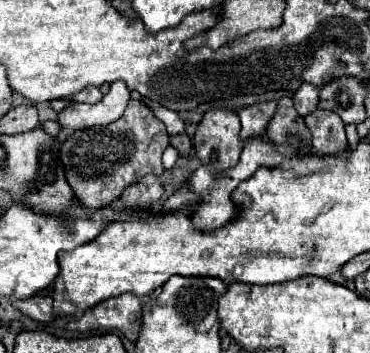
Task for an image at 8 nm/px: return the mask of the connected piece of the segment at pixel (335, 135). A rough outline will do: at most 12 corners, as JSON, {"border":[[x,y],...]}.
{"border":[[315,110],[305,116],[319,154],[347,148],[345,124],[337,114]]}

